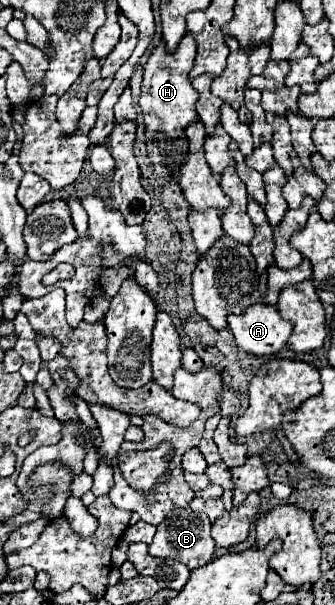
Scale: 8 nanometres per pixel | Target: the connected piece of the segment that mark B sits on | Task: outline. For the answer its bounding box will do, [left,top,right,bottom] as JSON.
[149,510,215,570]

